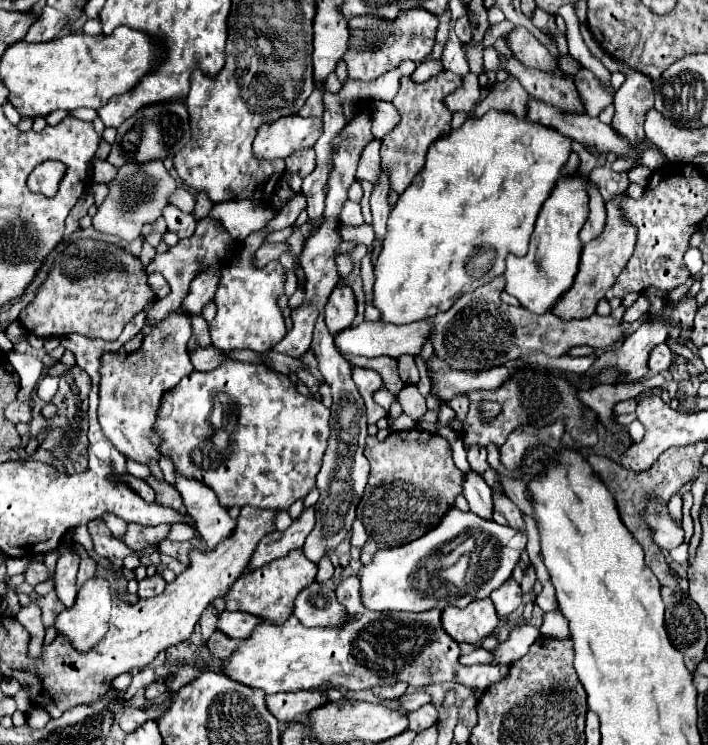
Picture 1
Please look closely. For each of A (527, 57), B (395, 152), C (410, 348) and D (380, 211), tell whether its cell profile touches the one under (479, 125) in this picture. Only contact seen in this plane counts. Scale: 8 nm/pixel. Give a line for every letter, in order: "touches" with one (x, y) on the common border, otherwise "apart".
A: apart
B: touches (425, 162)
C: touches (403, 323)
D: touches (386, 224)

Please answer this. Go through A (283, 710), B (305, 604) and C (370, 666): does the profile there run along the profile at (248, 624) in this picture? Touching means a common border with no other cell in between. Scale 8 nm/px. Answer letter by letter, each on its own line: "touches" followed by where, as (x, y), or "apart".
A: apart
B: apart
C: touches (252, 630)

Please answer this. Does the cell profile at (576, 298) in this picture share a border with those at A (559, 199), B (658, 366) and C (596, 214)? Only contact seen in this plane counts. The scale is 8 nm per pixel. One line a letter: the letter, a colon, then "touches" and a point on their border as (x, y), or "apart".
A: touches (573, 279)
B: apart
C: touches (603, 227)

